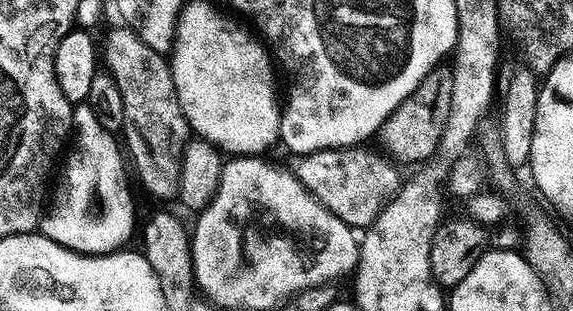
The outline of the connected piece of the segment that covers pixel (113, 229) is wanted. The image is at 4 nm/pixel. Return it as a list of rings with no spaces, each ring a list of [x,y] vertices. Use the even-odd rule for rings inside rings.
[[[87,103],[78,104],[74,108],[73,127],[75,130],[75,136],[71,141],[73,150],[70,151],[69,158],[65,161],[65,194],[62,195],[61,202],[53,210],[50,208],[42,216],[39,232],[44,237],[49,237],[55,243],[76,253],[92,255],[120,250],[124,246],[121,244],[133,233],[133,199],[129,195],[129,189],[125,183],[127,161],[123,156],[122,146],[119,144],[118,138],[105,130],[99,123]]]

